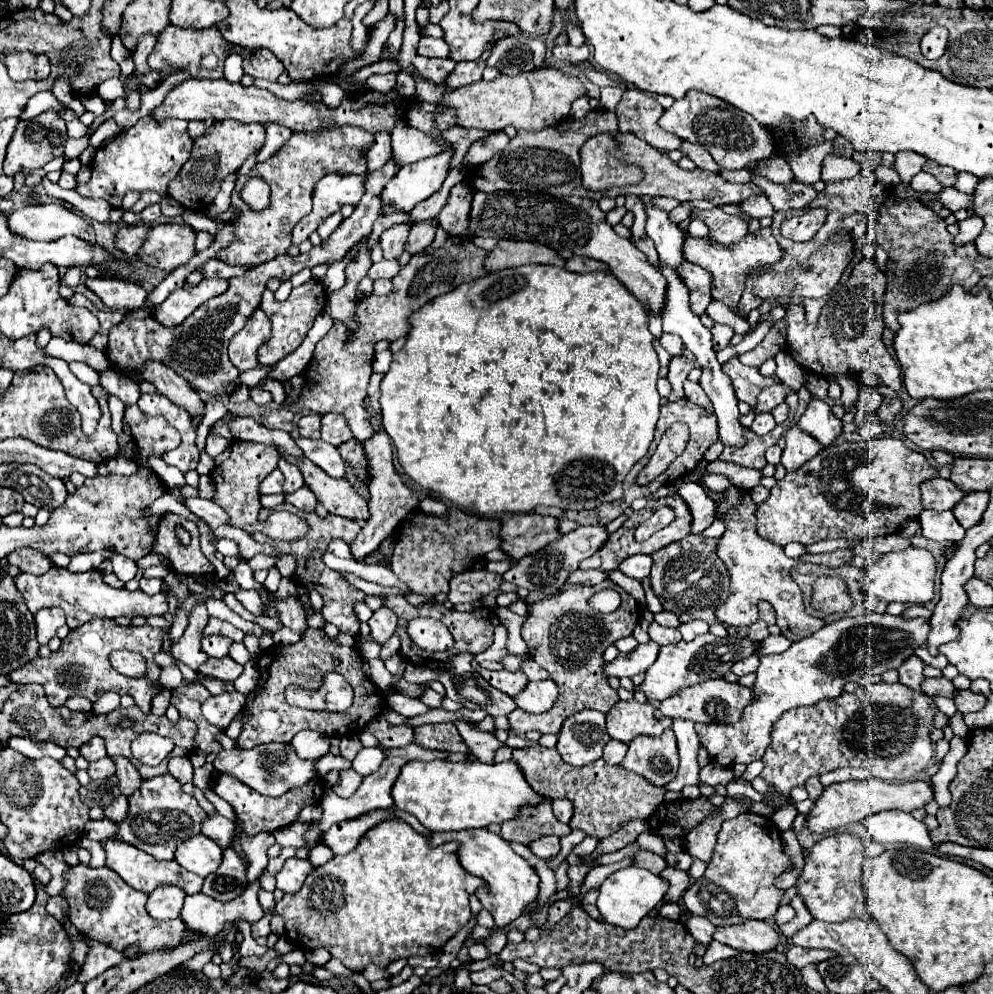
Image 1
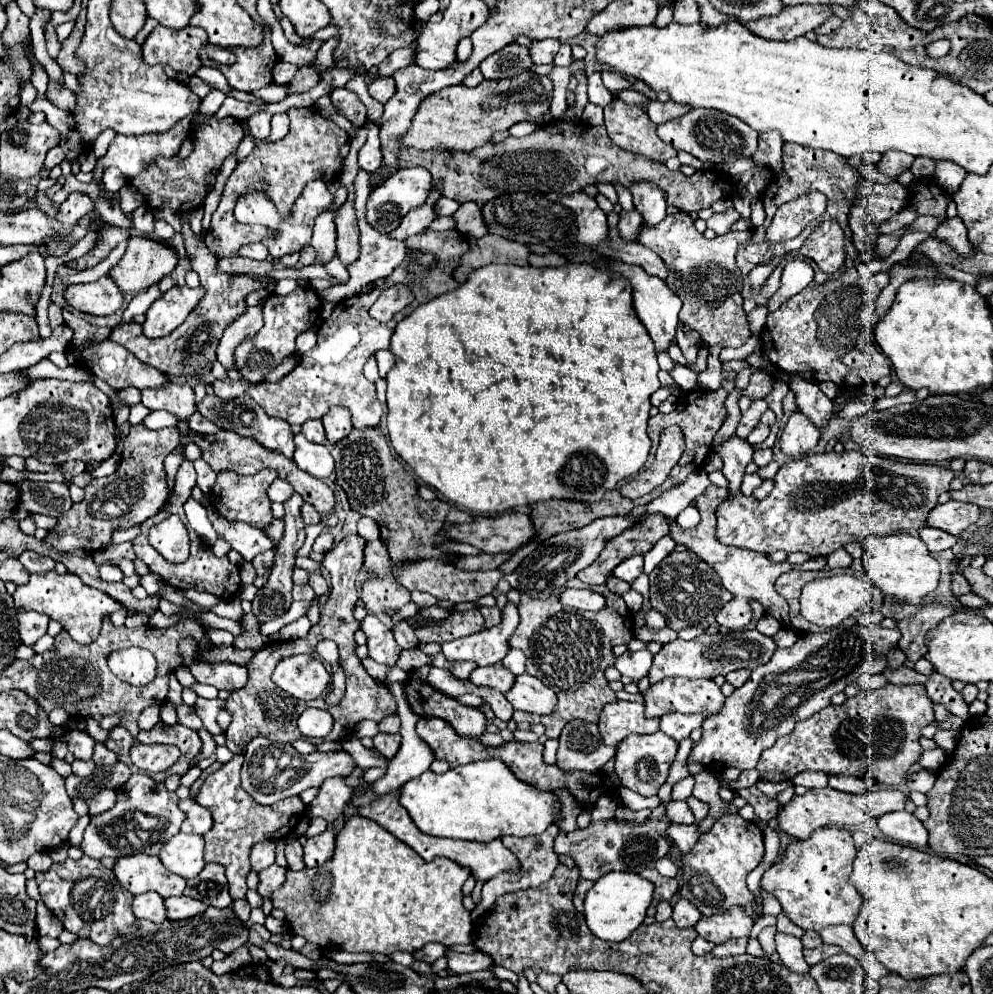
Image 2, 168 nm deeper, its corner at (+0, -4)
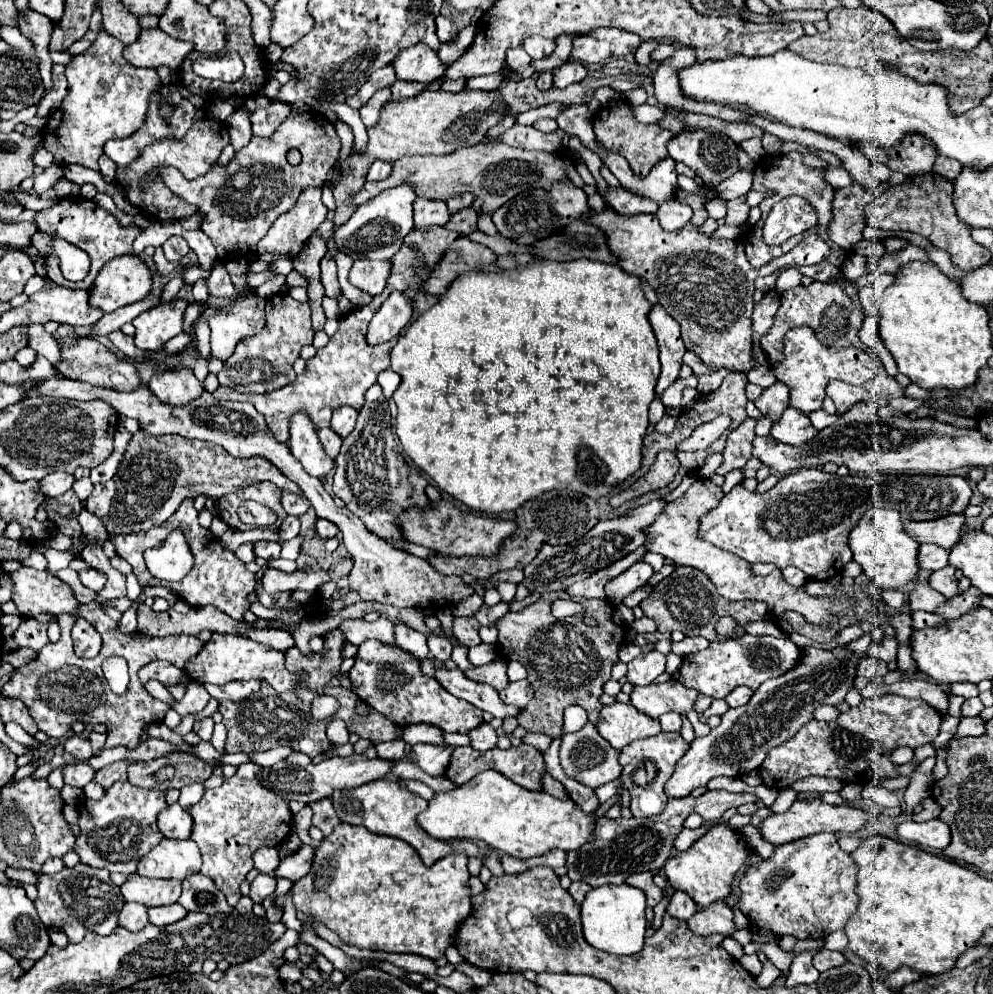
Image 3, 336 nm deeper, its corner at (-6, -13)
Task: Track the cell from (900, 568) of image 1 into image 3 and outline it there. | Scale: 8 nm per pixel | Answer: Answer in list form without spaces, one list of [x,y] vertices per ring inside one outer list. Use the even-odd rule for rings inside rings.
[[[873,508],[869,510],[863,520],[851,530],[851,542],[853,560],[863,566],[863,572],[881,588],[903,588],[909,584],[915,584],[919,574],[919,542],[911,538],[899,520],[897,510],[889,508]]]

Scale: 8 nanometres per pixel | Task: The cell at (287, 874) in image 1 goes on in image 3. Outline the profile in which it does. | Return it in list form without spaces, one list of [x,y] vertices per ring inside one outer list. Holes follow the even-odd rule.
[[[259,874],[253,884],[251,884],[251,900],[255,904],[261,904],[265,898],[273,896],[275,894],[275,876],[269,876],[269,874]]]

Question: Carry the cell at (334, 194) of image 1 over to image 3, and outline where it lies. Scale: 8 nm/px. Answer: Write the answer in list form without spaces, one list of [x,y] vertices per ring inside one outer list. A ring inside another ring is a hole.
[[[307,188],[307,190],[303,190],[303,194],[299,196],[299,202],[287,214],[281,214],[273,222],[273,226],[269,228],[265,238],[259,242],[257,258],[265,260],[265,262],[275,262],[281,256],[287,256],[291,260],[297,258],[299,252],[303,250],[305,242],[309,240],[309,236],[315,232],[315,228],[327,218],[327,212],[329,212],[327,206],[321,202],[321,188]]]

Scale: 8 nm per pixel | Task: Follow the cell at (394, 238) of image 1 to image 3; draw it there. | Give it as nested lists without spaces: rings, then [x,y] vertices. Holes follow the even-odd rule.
[[[425,198],[415,200],[415,228],[429,230],[433,226],[445,226],[451,220],[445,202],[431,202]]]

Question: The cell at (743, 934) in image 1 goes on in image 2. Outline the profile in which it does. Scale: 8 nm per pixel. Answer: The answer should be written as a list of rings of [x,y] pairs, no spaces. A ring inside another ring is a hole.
[[[733,907],[733,909],[727,909],[725,913],[717,913],[713,917],[703,915],[701,921],[697,921],[695,931],[703,939],[719,945],[719,943],[725,943],[735,937],[749,937],[751,927],[753,927],[753,917],[749,917],[743,907]]]

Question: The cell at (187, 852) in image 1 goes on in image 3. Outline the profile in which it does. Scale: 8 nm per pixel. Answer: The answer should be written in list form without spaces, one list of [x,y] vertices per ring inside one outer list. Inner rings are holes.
[[[161,840],[137,864],[137,874],[147,878],[175,878],[185,880],[201,870],[199,846],[191,840]]]

